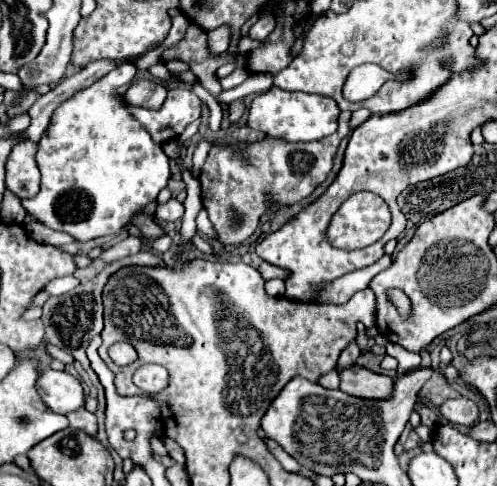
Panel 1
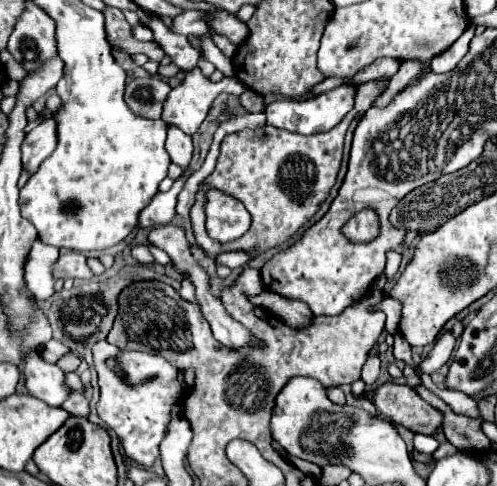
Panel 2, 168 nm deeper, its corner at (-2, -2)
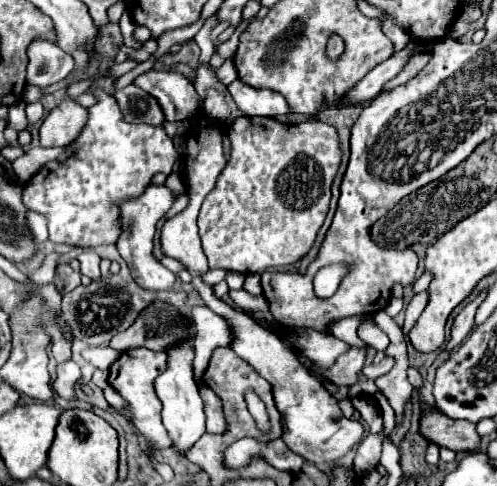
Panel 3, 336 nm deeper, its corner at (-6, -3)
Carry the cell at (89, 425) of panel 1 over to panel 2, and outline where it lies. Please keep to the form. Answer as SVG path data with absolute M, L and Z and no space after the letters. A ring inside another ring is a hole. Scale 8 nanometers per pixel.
M70 389L70 395L68 399L62 403L62 407L70 413L70 415L76 415L76 417L88 417L88 401L82 393L78 391L72 391Z

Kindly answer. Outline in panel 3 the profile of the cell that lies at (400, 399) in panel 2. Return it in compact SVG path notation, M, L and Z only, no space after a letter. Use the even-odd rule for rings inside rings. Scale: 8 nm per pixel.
M422 406L420 410L420 434L444 448L454 452L470 452L480 444L480 436L476 438L476 428L466 420L450 420L438 412L434 406Z

